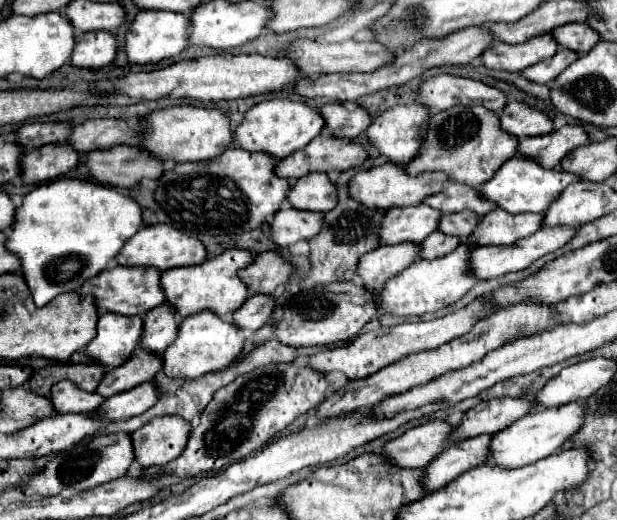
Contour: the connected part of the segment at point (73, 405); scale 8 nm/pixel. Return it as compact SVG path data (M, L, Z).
M70 380L58 382L50 392L50 400L56 414L90 414L104 402L100 394L84 392L76 384L70 384Z

